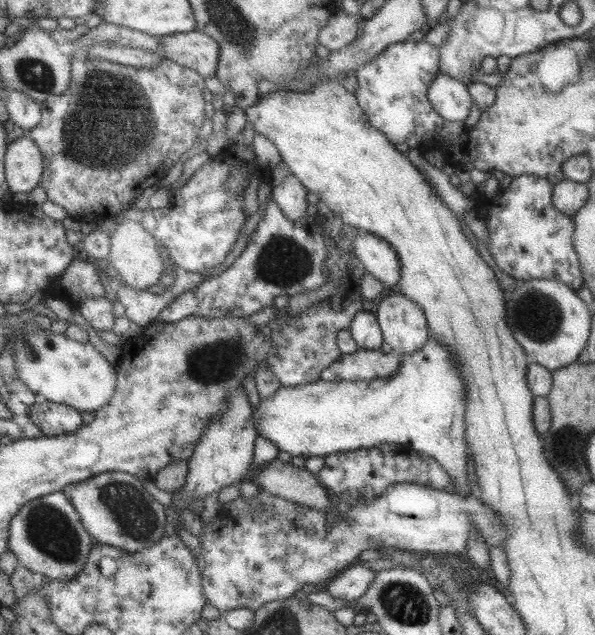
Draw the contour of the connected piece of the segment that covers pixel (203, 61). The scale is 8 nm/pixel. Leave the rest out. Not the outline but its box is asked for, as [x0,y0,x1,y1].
[158,31,219,77]

